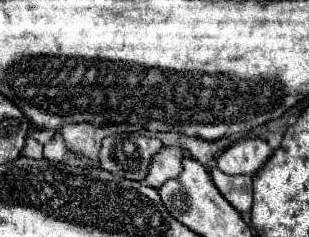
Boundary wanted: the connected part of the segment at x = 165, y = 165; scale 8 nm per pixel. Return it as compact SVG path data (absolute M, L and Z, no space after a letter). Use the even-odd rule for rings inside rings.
M161 147L159 153L151 157L151 169L145 177L145 183L149 187L159 189L165 181L181 173L181 159L183 159L183 153L179 147Z

